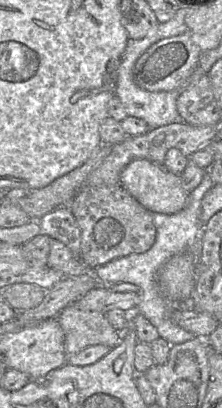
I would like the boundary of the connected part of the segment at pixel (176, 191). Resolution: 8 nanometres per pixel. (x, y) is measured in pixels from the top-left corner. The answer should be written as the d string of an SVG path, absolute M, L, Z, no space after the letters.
M147 159L131 161L120 174L120 185L152 213L181 211L190 193L184 189L181 175Z

